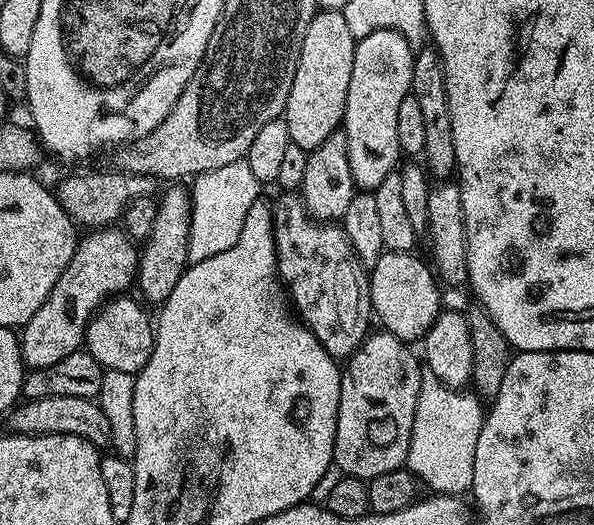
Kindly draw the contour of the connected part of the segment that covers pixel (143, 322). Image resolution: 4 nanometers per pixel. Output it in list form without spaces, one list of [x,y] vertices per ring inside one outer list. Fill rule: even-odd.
[[[117,296],[105,302],[103,307],[93,314],[84,334],[84,346],[105,370],[117,369],[118,372],[137,375],[146,364],[146,360],[150,360],[156,336],[153,319],[148,319],[147,312],[143,310],[145,307],[135,297],[128,297]]]

